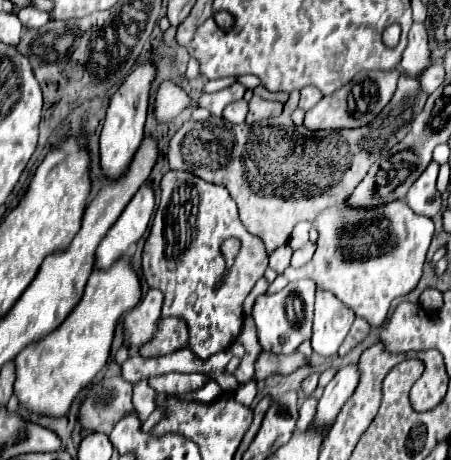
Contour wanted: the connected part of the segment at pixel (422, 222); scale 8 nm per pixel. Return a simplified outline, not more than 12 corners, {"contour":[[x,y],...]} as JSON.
{"contour":[[404,200],[318,214],[314,280],[376,328],[434,222]]}

